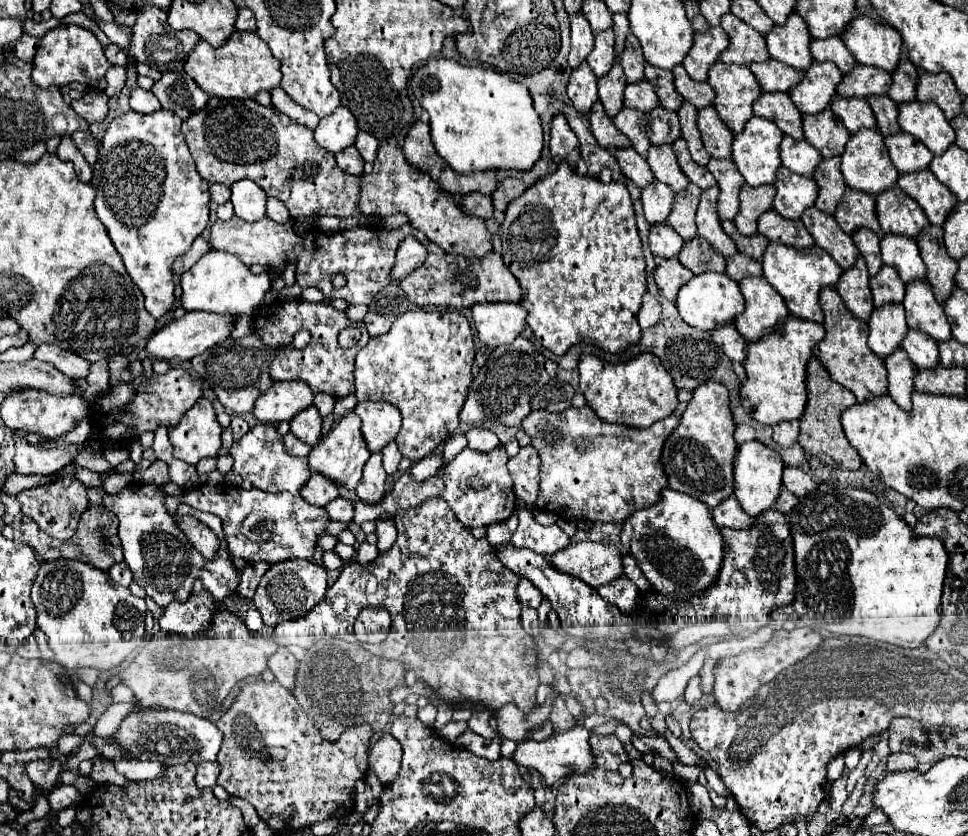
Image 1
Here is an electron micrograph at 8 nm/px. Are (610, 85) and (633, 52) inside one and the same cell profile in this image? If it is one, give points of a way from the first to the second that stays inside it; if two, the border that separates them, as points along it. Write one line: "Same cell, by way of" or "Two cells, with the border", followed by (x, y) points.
Two cells, with the border (618, 59), (619, 64), (622, 64), (622, 67), (624, 68), (624, 73), (626, 74), (626, 79), (628, 80), (629, 84)

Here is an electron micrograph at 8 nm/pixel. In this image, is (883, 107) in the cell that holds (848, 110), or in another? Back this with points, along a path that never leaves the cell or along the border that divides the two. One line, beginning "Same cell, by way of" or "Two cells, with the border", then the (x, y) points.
Two cells, with the border (866, 100), (870, 104), (870, 107), (872, 108), (874, 115), (876, 116), (878, 130)

